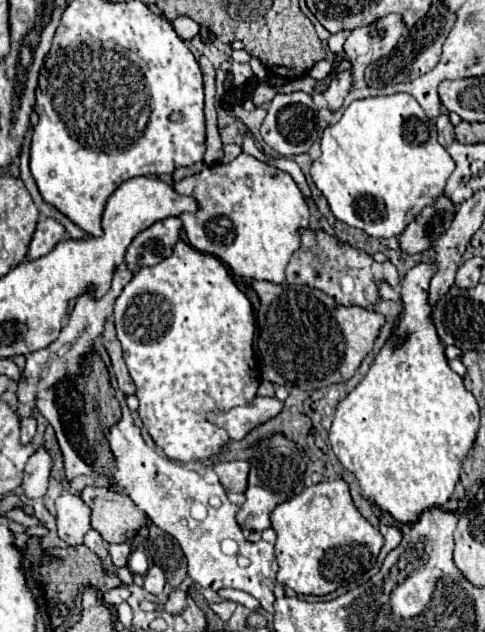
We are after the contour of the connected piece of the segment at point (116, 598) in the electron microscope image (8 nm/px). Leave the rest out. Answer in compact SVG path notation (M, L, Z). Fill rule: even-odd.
M119 587L119 589L111 589L111 591L103 593L103 601L105 601L109 607L117 607L119 603L127 601L127 599L129 599L129 595L131 595L129 589Z

